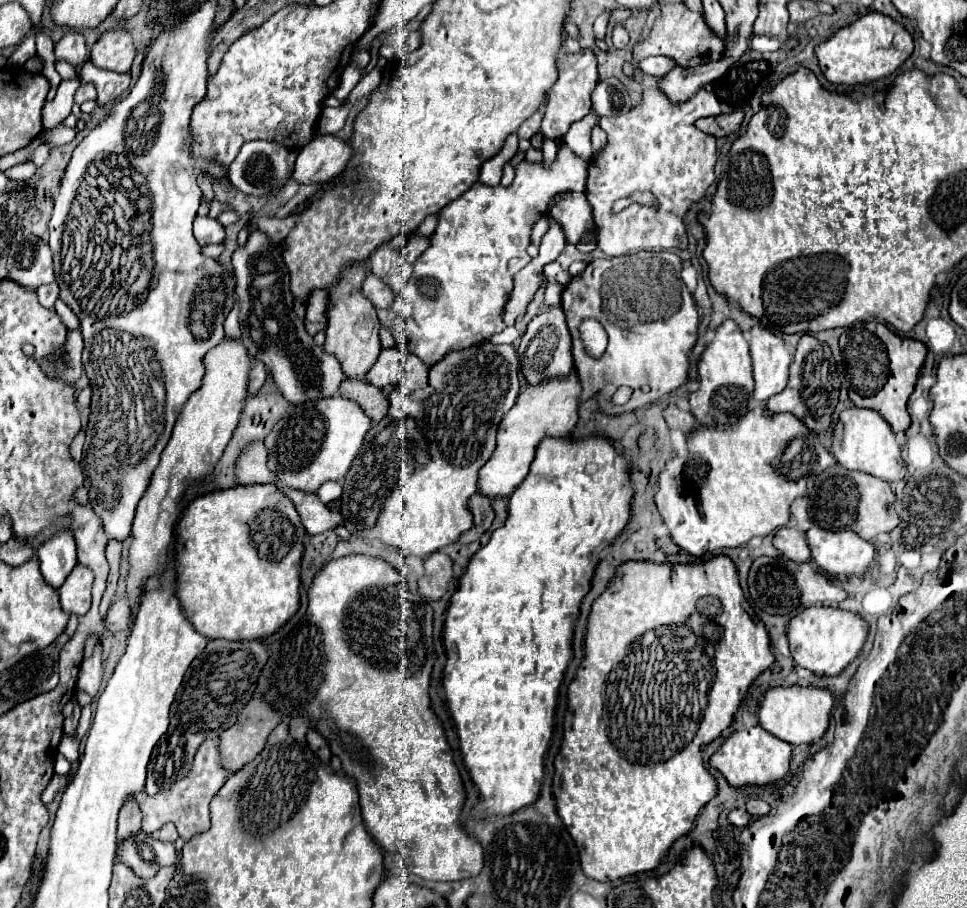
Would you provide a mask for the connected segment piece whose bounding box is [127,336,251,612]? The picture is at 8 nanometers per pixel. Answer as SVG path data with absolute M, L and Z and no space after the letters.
M223 338L215 348L211 348L203 356L205 376L201 388L191 394L187 400L175 428L173 436L163 450L161 462L151 476L151 484L137 504L137 514L133 522L133 544L129 548L129 578L127 578L127 594L133 600L133 610L137 612L139 600L143 596L143 580L161 570L161 562L165 560L167 546L173 540L173 524L179 516L181 496L185 492L185 484L195 478L205 478L213 472L217 460L223 456L225 446L229 444L239 416L243 412L247 400L247 384L251 358L237 338Z

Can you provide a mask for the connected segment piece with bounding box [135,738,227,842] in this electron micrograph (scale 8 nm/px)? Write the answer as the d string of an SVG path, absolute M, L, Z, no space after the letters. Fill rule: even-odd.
M207 738L199 752L195 754L195 762L193 768L189 772L189 776L185 776L183 780L175 782L169 790L161 790L155 796L147 796L145 792L141 792L139 796L135 796L135 800L139 800L139 810L141 810L141 826L143 832L151 834L155 830L159 830L165 822L173 822L179 836L187 842L191 836L205 832L211 826L209 820L209 802L211 798L219 792L219 788L225 784L227 780L227 770L221 764L221 752L219 752L219 740L211 740Z

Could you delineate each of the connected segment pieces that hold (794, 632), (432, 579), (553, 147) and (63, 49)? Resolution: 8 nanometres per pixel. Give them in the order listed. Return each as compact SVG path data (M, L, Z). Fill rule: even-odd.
M813 606L797 614L789 622L789 646L795 662L817 676L837 676L841 674L861 652L869 634L867 622L855 614L841 608L829 606Z
M433 552L423 560L423 576L419 576L419 594L423 598L439 600L449 588L449 580L453 578L453 564L445 552Z
M545 140L545 144L543 144L543 164L547 164L547 166L551 166L553 162L555 162L555 156L557 156L557 150L559 150L559 146L555 140Z
M67 32L55 44L55 60L65 60L73 66L81 66L87 58L87 44L81 32Z

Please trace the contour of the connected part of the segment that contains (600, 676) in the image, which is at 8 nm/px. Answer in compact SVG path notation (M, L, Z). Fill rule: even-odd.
M713 556L711 560L705 560L701 564L687 564L687 566L675 564L671 568L669 580L667 580L667 570L663 570L663 564L655 562L625 562L617 568L615 578L609 582L607 590L593 602L589 614L587 636L585 636L585 660L581 662L575 680L568 686L563 744L555 758L555 776L553 776L553 796L557 800L557 812L579 848L581 868L585 876L605 882L605 880L621 880L641 872L651 872L665 860L673 842L685 836L695 826L695 818L699 816L703 806L717 796L719 790L717 780L703 766L705 764L703 748L711 744L715 738L719 738L721 732L733 722L733 716L739 704L743 702L751 682L773 662L775 656L771 652L769 634L759 634L757 622L747 612L747 602L739 588L737 568L731 562L731 558ZM667 628L675 628L673 634L679 634L677 628L689 628L695 638L667 638Z

